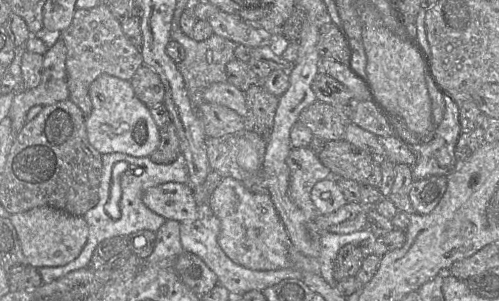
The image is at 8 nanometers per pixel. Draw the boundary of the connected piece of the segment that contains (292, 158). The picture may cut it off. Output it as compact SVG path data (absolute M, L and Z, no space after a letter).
M292 148L286 164L289 169L289 195L291 200L310 219L316 219L320 213L311 200L313 186L326 178L331 171L309 148Z

